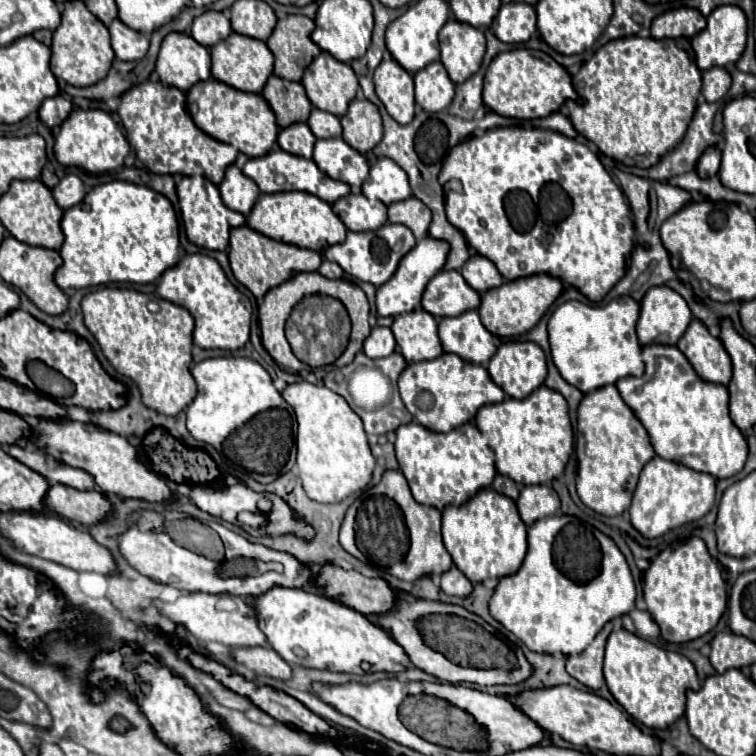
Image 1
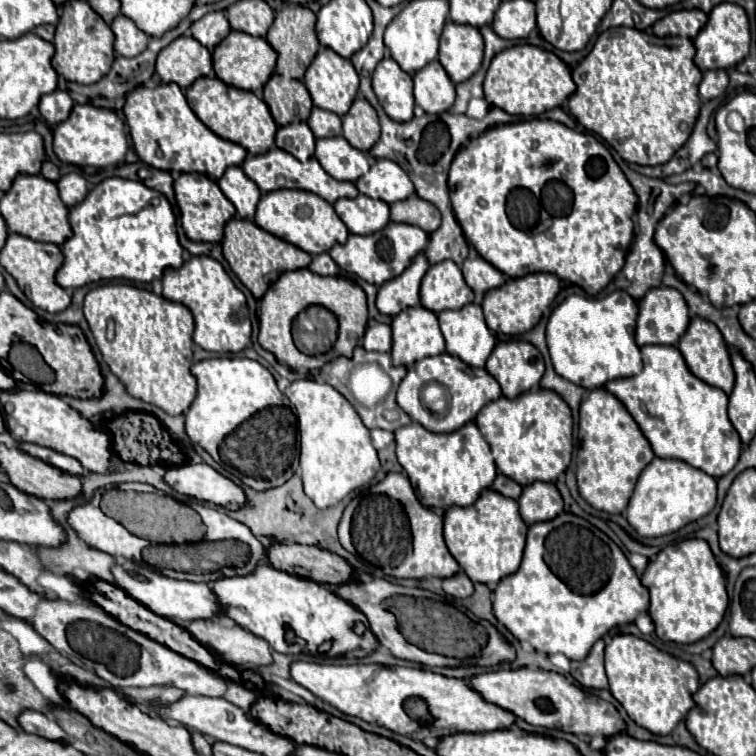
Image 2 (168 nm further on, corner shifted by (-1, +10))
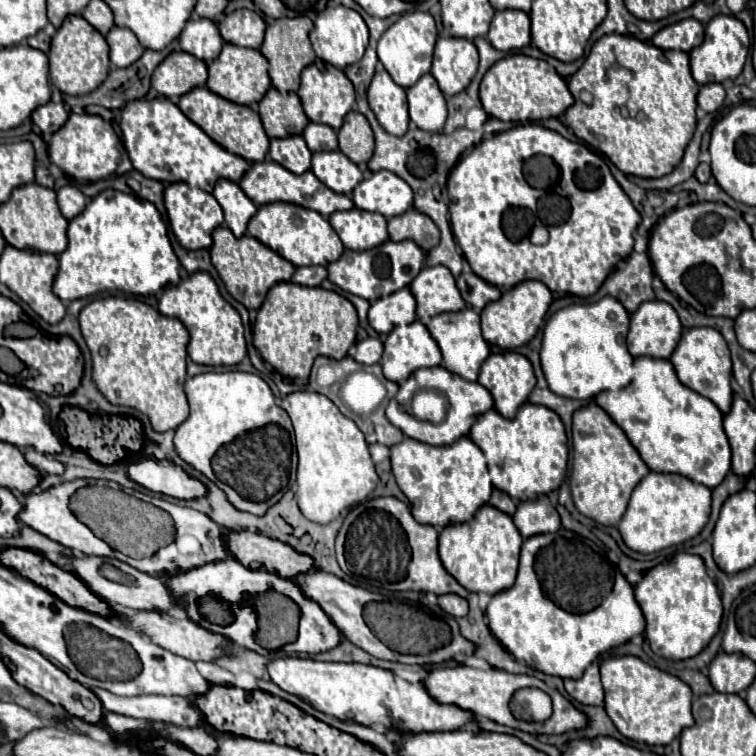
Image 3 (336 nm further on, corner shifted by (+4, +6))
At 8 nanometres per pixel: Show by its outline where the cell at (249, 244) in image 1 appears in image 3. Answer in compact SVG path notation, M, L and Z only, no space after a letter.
M225 225L217 227L213 231L213 245L211 245L211 261L215 269L219 271L227 291L231 297L235 297L239 303L243 303L247 309L259 309L267 291L281 281L289 281L295 273L295 265L283 259L279 253L263 245L251 235L235 237L233 231Z

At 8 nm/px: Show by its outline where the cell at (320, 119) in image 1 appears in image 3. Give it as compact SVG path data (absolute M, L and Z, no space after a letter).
M309 123L303 131L303 139L311 151L335 151L337 149L337 133L329 125Z

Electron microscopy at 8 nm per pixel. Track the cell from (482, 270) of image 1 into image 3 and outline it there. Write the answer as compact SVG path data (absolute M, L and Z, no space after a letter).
M473 271L471 273L461 273L457 277L457 287L459 287L463 299L477 311L481 311L487 303L497 301L501 297L501 291L495 285L487 283L479 275L475 275Z

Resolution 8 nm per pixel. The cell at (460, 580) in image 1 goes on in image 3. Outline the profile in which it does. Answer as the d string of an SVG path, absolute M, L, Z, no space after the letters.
M455 593L439 595L439 607L453 617L465 617L467 615L467 599L457 597Z

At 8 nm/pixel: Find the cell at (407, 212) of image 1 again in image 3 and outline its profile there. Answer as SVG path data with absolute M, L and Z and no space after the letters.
M411 207L403 215L389 219L389 239L391 241L403 241L413 239L423 253L433 249L439 243L439 229L437 225L421 211Z

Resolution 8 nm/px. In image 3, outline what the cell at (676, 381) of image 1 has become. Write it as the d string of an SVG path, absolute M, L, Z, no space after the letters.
M633 357L633 381L623 389L599 393L595 403L625 431L651 471L679 473L709 489L729 473L731 447L723 431L723 413L713 401L683 385L671 361Z

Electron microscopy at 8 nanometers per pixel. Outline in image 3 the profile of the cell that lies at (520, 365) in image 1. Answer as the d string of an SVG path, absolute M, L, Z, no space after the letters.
M515 351L491 353L477 379L495 399L495 409L511 419L533 391L535 373L531 361Z

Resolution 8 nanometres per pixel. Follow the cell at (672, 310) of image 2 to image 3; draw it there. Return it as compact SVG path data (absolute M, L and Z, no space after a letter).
M659 299L645 301L631 313L627 347L633 357L649 355L655 359L669 359L679 337L681 321L669 303Z

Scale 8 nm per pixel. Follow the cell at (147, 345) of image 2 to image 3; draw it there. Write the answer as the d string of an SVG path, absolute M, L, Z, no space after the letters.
M109 295L103 299L93 299L89 305L85 305L81 309L79 323L93 357L93 381L97 389L109 399L109 403L139 409L151 419L155 431L175 429L189 417L189 403L183 391L183 383L187 379L185 361L187 361L189 333L179 319L165 317L139 299Z

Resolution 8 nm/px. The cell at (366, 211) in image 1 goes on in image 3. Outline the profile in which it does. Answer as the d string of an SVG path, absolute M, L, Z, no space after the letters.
M363 209L335 211L329 217L329 223L337 231L339 239L347 249L365 251L387 241L387 219L381 213L371 213Z

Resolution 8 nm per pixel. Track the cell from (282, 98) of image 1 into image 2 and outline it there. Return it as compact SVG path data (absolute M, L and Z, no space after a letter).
M272 75L264 87L264 101L278 127L294 121L306 121L312 111L312 99L302 81Z

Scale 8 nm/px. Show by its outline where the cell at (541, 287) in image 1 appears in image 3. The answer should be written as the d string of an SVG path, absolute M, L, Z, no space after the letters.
M523 281L521 285L515 285L513 289L505 291L499 301L491 301L481 311L481 329L485 341L501 349L515 349L519 345L525 345L541 327L551 299L553 297L549 287L541 281Z

